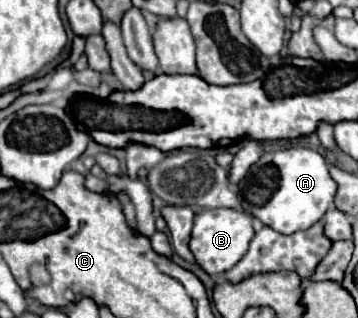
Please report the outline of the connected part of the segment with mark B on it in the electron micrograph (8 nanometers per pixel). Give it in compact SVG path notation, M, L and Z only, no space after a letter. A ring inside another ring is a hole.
M204 209L194 219L194 229L190 235L190 251L194 255L196 265L200 265L210 277L226 273L232 269L242 255L248 251L248 243L254 237L252 217L234 209Z

